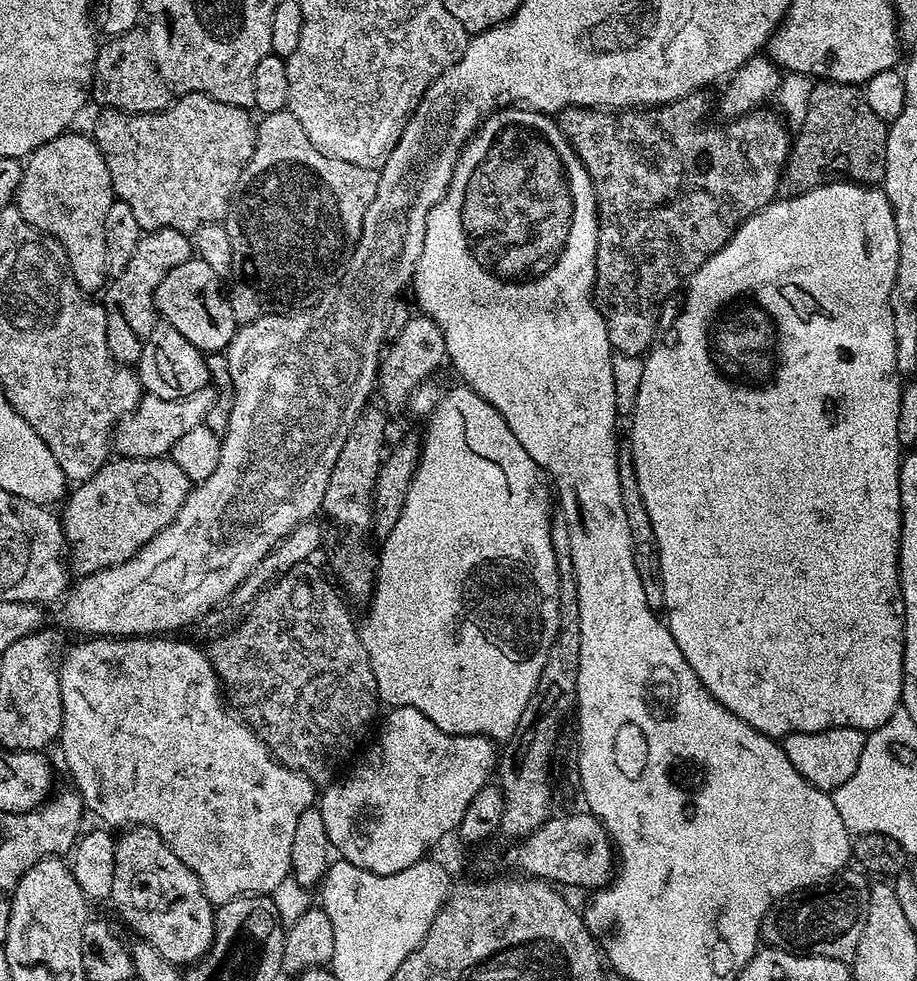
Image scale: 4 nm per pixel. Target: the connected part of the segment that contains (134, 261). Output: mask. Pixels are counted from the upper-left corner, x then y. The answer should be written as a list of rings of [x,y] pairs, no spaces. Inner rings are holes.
[[[173,228],[144,232],[130,262],[126,262],[126,270],[107,281],[102,292],[106,313],[106,338],[117,364],[139,365],[142,350],[146,350],[146,338],[150,338],[150,330],[154,330],[158,323],[155,309],[158,286],[162,278],[166,278],[166,274],[174,270],[174,266],[182,266],[182,262],[193,259],[193,256],[193,241],[183,232]]]

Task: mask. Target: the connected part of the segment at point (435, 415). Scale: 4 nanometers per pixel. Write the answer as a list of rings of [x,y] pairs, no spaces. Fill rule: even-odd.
[[[467,386],[459,387],[452,388],[449,392],[447,389],[441,395],[440,405],[432,411],[432,415],[427,421],[427,424],[429,423],[428,434],[424,434],[422,438],[420,461],[416,467],[414,478],[410,482],[410,490],[406,494],[406,502],[402,506],[402,514],[398,514],[398,522],[394,522],[394,530],[390,530],[390,534],[383,537],[382,544],[384,544],[384,549],[379,549],[378,552],[376,582],[370,597],[372,609],[368,612],[368,624],[361,623],[359,630],[362,642],[368,651],[370,666],[374,670],[376,689],[381,701],[385,705],[417,708],[422,714],[426,714],[426,718],[430,718],[430,722],[434,722],[434,726],[438,726],[438,730],[442,730],[446,734],[454,734],[455,736],[486,736],[493,742],[507,742],[516,735],[516,727],[522,718],[522,710],[526,710],[526,706],[538,686],[538,678],[542,674],[542,666],[546,666],[546,654],[550,651],[550,642],[554,642],[554,638],[558,634],[558,626],[560,625],[560,571],[558,570],[558,562],[554,554],[554,546],[552,545],[554,496],[550,491],[550,484],[546,479],[545,473],[534,462],[534,458],[530,458],[530,454],[526,454],[526,450],[522,450],[522,442],[518,442],[518,438],[514,438],[514,430],[510,430],[510,426],[506,426],[502,414],[498,414],[498,410],[494,410],[494,406],[490,406],[490,402],[486,402],[474,389]]]

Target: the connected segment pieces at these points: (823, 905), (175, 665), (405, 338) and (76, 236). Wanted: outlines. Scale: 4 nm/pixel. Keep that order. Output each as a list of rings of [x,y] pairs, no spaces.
[[[857,871],[837,875],[823,886],[782,897],[762,922],[760,935],[763,943],[783,952],[851,961],[858,950],[858,942],[862,942],[862,930],[866,930],[866,914],[870,906],[869,877],[863,871]]]
[[[164,634],[139,638],[84,638],[81,644],[63,653],[58,664],[62,694],[62,726],[58,745],[64,755],[64,764],[76,783],[73,784],[75,791],[84,799],[85,809],[91,815],[93,812],[98,819],[113,824],[108,826],[116,830],[125,826],[143,826],[155,830],[168,843],[170,850],[174,850],[174,854],[178,854],[182,863],[198,877],[206,898],[214,906],[239,896],[271,894],[283,879],[290,876],[294,830],[297,829],[302,812],[313,807],[318,796],[317,789],[302,774],[292,772],[279,763],[259,736],[229,707],[216,671],[208,661],[207,651],[203,647],[195,648],[184,640],[176,639],[180,638],[169,638]]]
[[[413,314],[403,327],[402,334],[391,340],[381,355],[378,373],[378,396],[381,396],[379,399],[389,409],[400,408],[403,404],[405,407],[412,391],[429,378],[435,377],[432,375],[439,370],[440,363],[445,363],[447,355],[444,331],[428,316]]]
[[[69,130],[34,149],[23,161],[24,173],[14,197],[14,207],[30,226],[52,236],[66,250],[76,281],[85,290],[105,287],[109,279],[106,266],[106,214],[114,193],[106,158],[91,135]]]

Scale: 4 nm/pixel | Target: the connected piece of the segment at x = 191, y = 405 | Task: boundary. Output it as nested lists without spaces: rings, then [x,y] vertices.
[[[209,386],[202,390],[194,390],[186,398],[158,398],[157,396],[141,395],[140,404],[135,410],[128,413],[118,421],[112,432],[111,447],[116,448],[121,457],[129,460],[167,457],[172,451],[174,442],[182,438],[182,434],[194,430],[194,426],[204,423],[207,412],[216,407],[218,397],[217,389]]]

